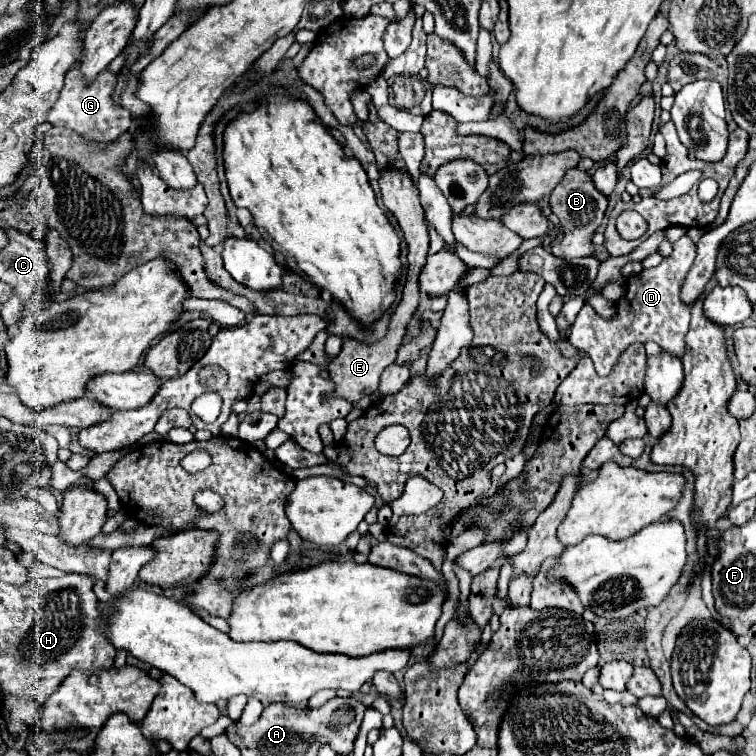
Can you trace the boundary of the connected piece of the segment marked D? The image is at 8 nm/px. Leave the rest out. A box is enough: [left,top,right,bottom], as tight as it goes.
[570,234,696,376]

